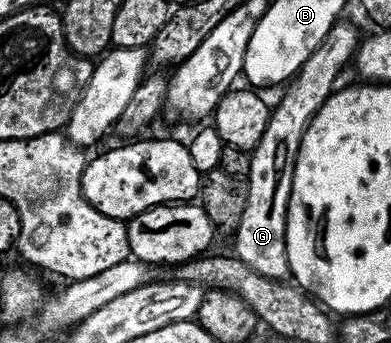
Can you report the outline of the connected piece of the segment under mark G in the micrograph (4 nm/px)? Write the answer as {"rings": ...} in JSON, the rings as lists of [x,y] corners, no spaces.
{"rings":[[[337,19],[329,33],[316,50],[310,55],[295,73],[295,76],[287,82],[284,94],[280,102],[268,114],[266,131],[262,131],[262,139],[258,139],[255,149],[250,153],[250,171],[246,178],[248,198],[246,199],[246,211],[242,211],[242,219],[238,223],[234,234],[236,240],[235,256],[242,263],[249,265],[251,269],[262,274],[262,276],[284,279],[289,276],[288,252],[286,251],[286,219],[288,218],[288,200],[292,190],[294,179],[294,167],[298,159],[298,151],[302,143],[302,135],[310,123],[310,119],[320,110],[322,103],[337,88],[336,76],[344,69],[344,64],[353,60],[354,54],[362,40],[359,33],[350,22],[345,19]]]}

